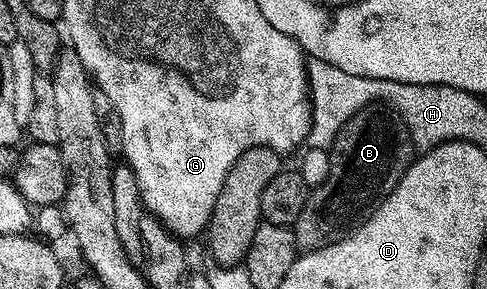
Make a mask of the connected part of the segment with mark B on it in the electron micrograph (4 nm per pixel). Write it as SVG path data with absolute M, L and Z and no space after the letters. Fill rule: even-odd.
M385 102L362 108L349 122L338 131L337 138L330 145L330 169L328 178L319 188L313 189L306 197L304 210L300 210L300 218L292 225L294 237L302 252L320 250L324 246L332 246L340 242L345 236L350 236L363 222L373 214L392 194L392 190L400 182L400 178L410 168L416 156L410 131L406 128L402 116L394 108Z

